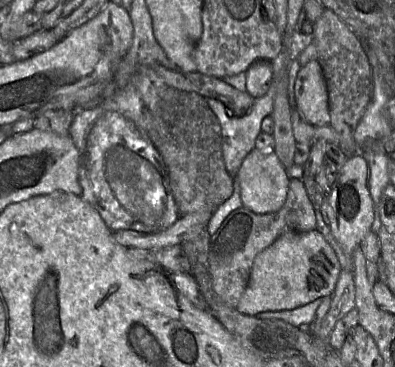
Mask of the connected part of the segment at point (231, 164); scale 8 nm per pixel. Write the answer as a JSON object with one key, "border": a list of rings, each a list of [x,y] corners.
{"border":[[[275,84],[270,86],[267,94],[255,98],[249,114],[241,117],[229,112],[230,119],[218,118],[222,131],[222,151],[226,170],[234,177],[239,171],[243,160],[255,148],[257,136],[262,132],[261,123],[274,110]]]}

